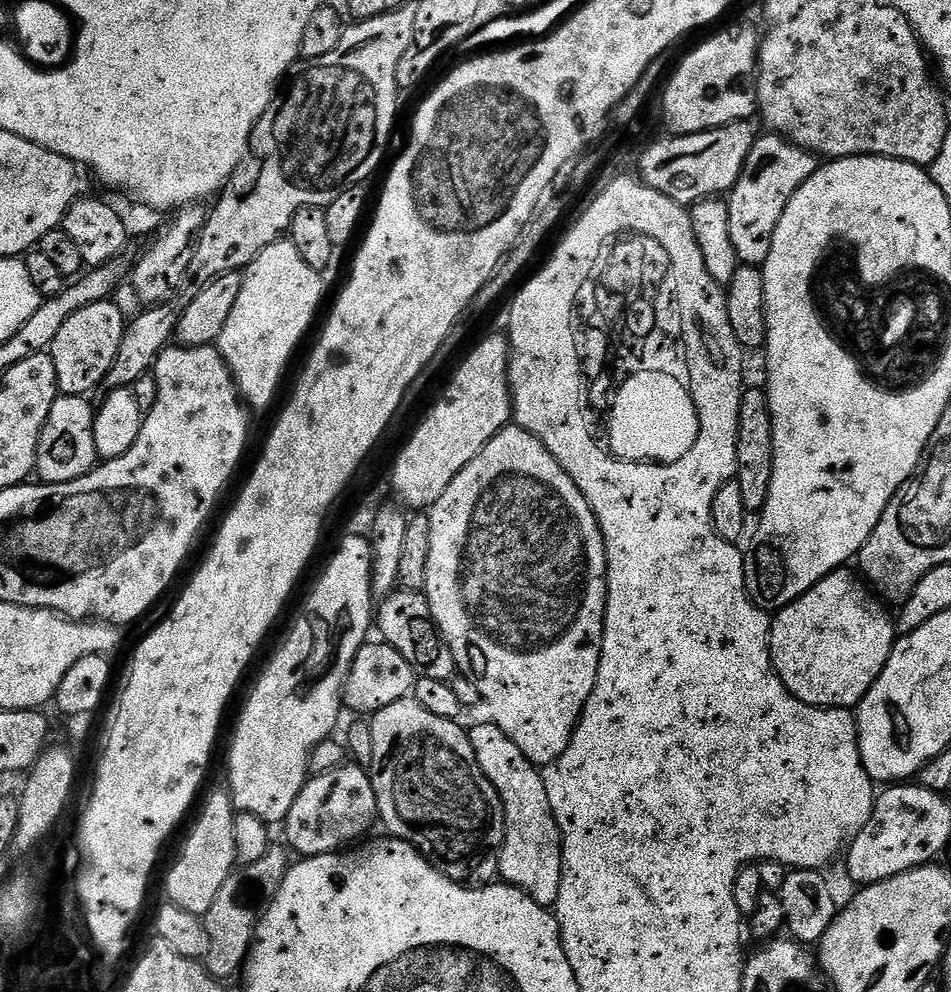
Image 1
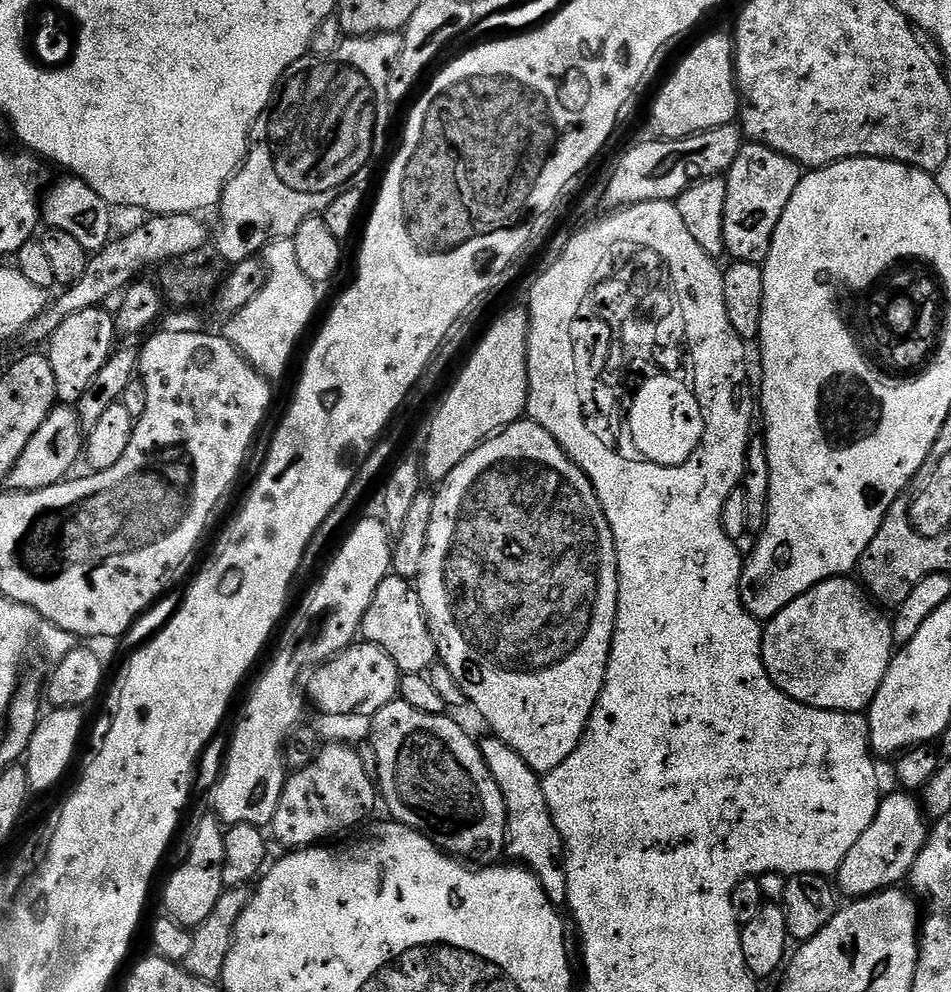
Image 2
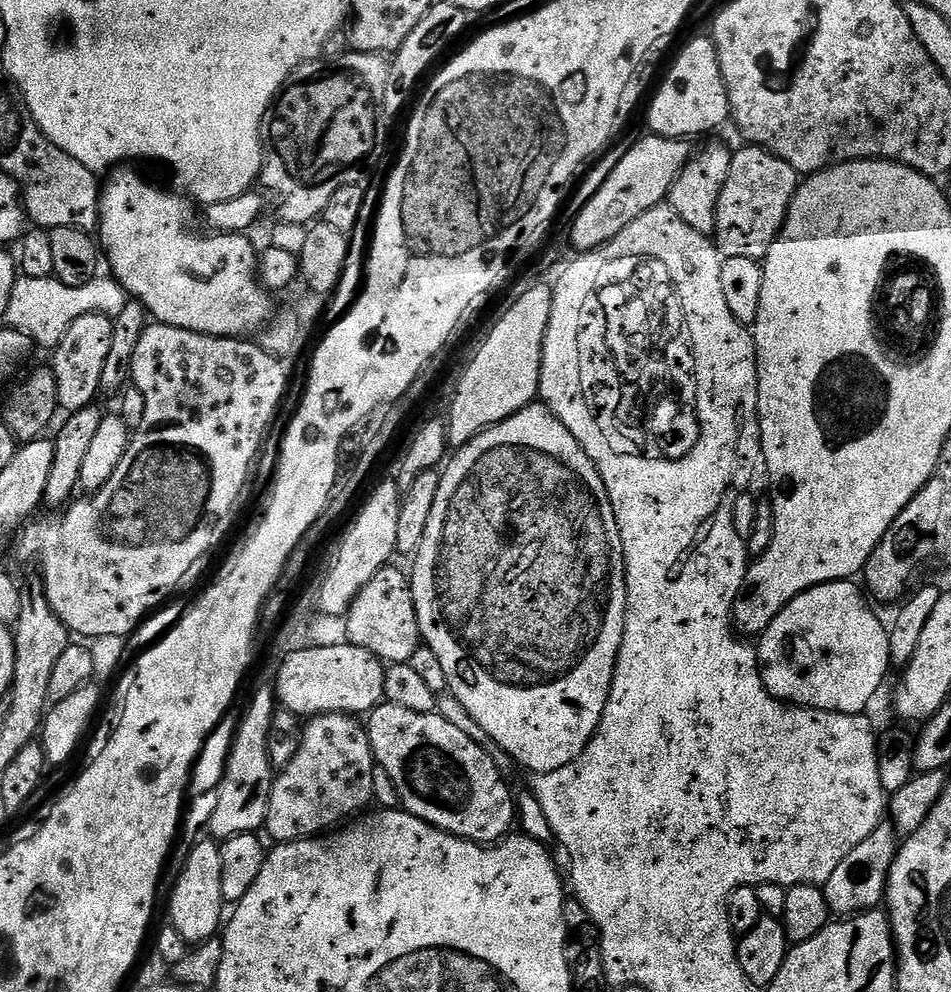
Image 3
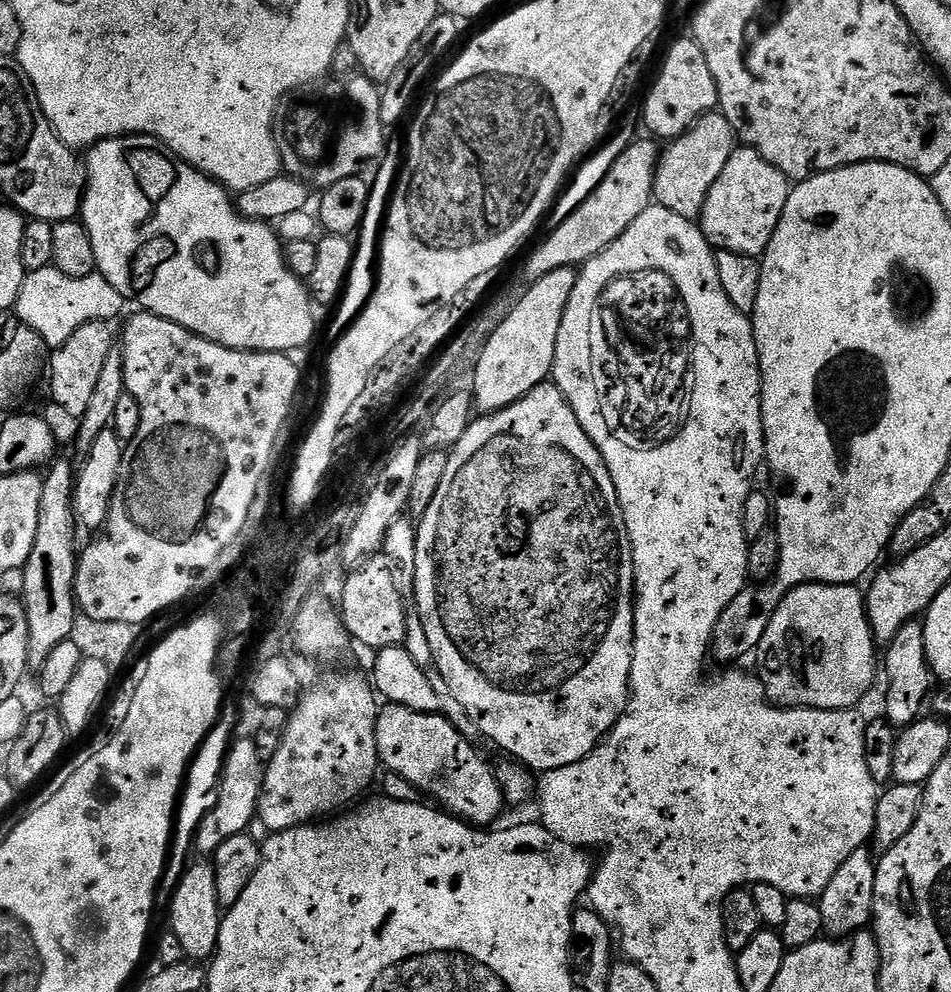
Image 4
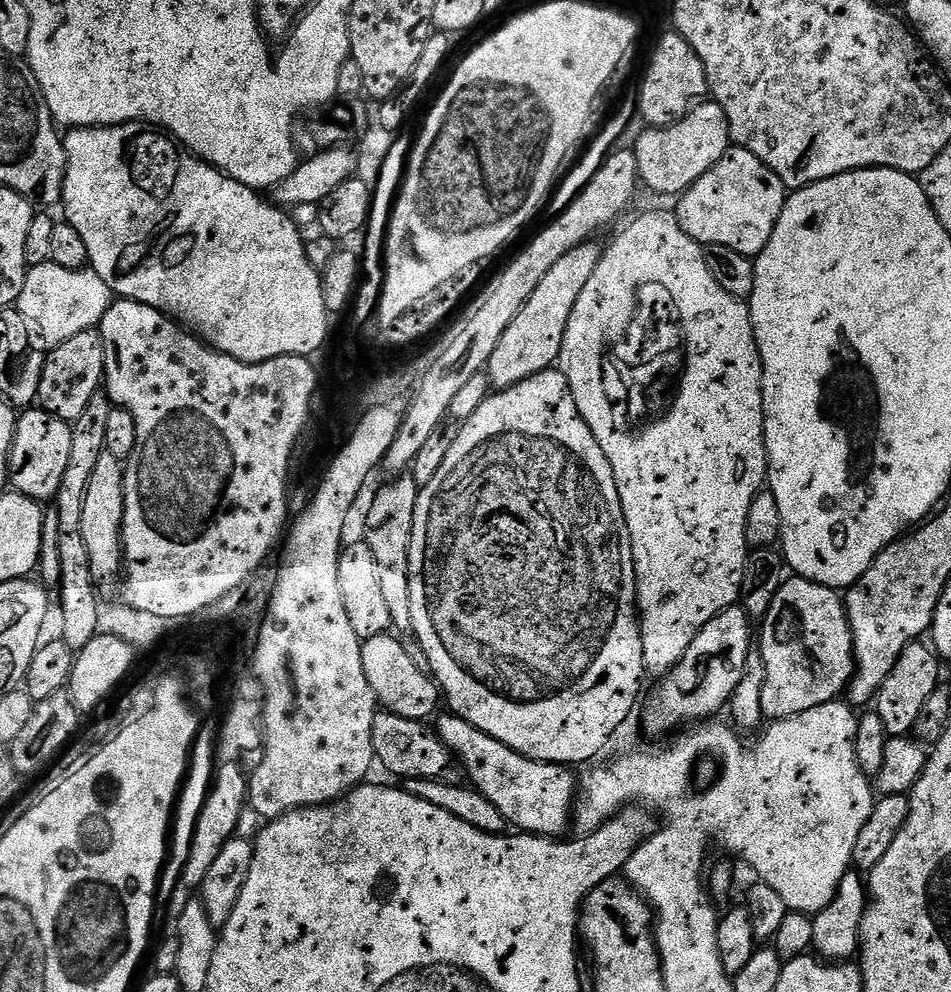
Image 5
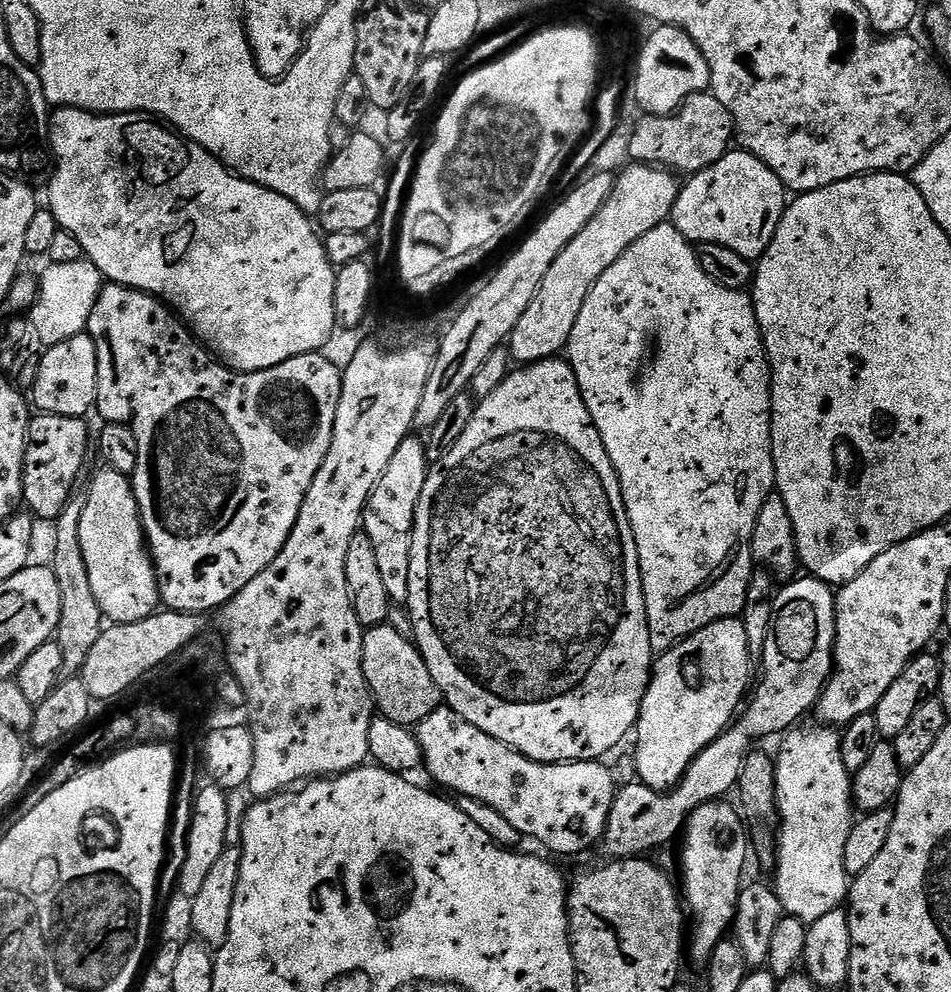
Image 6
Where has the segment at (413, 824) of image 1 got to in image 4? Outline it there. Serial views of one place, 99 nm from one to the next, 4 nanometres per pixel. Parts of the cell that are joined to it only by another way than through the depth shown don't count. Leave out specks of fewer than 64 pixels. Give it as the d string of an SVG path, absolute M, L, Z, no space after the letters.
M397 704L381 707L376 713L376 741L380 764L388 767L396 776L401 776L412 788L433 796L435 803L443 811L465 824L473 826L492 826L500 816L500 811L506 808L504 791L494 768L480 757L480 752L441 714L431 712L415 712L406 710Z

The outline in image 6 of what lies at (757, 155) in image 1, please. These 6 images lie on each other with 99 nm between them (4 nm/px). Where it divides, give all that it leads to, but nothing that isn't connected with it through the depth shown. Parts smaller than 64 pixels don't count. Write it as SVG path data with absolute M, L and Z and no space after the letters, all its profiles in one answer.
M730 150L709 168L691 173L683 181L678 198L672 207L670 222L686 239L691 240L693 245L726 246L726 250L734 250L734 254L742 254L742 258L755 262L760 259L766 246L770 246L774 230L778 230L778 222L786 207L784 196L786 197L785 186L778 178L778 174L770 170L770 166L766 166L749 152Z

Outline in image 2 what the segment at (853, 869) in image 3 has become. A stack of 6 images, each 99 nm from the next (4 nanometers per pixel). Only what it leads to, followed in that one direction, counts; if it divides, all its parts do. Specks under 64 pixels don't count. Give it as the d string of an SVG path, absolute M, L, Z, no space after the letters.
M903 790L895 791L881 799L874 822L854 842L850 854L842 858L842 866L834 874L839 891L843 895L845 892L848 898L874 896L887 888L903 885L911 877L914 862L928 840L930 824L919 799Z

